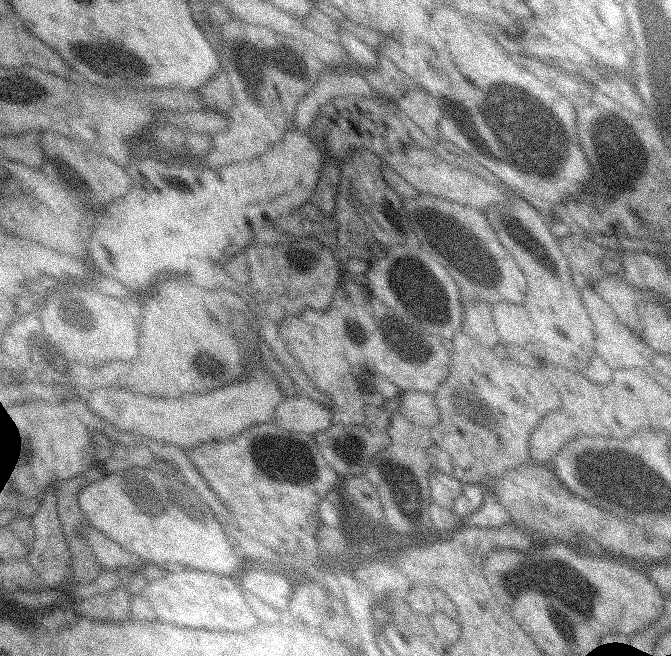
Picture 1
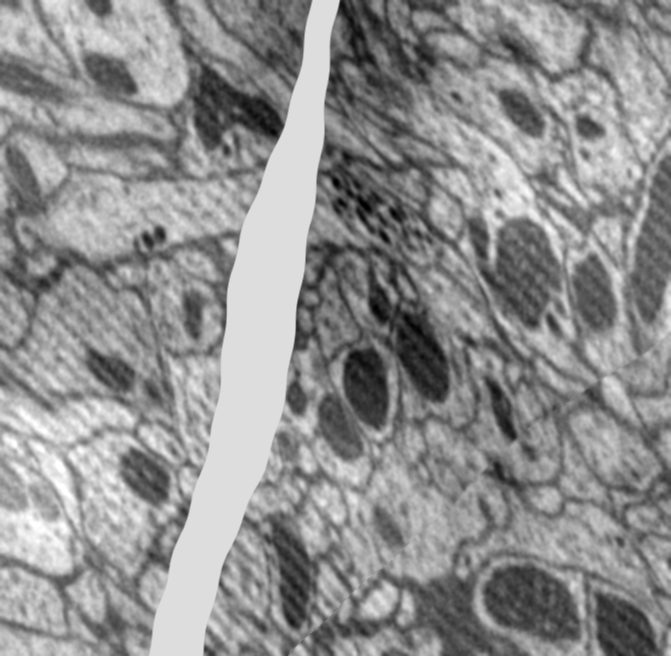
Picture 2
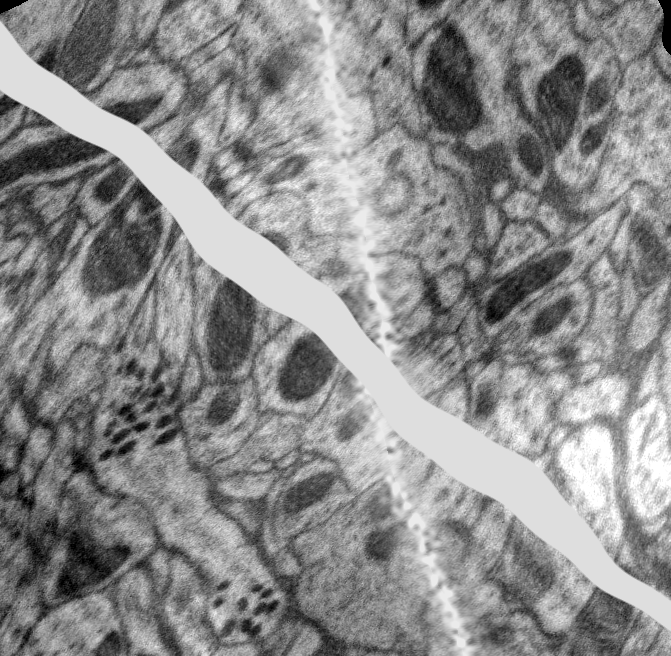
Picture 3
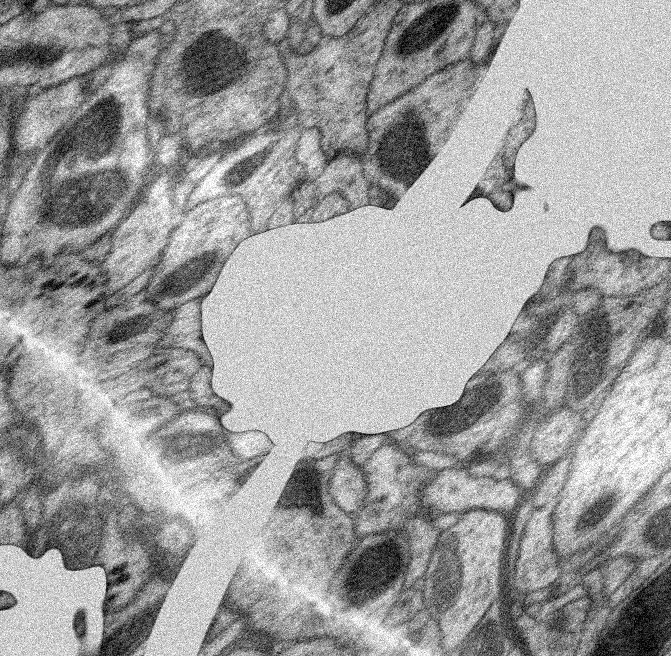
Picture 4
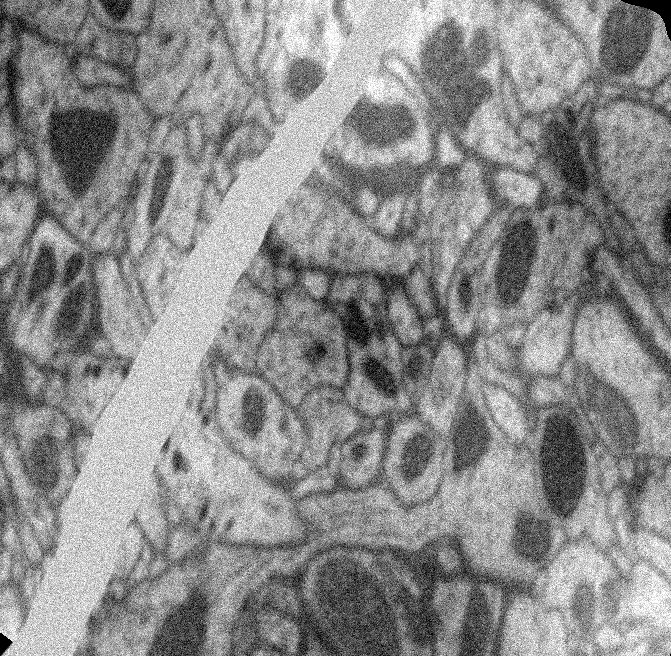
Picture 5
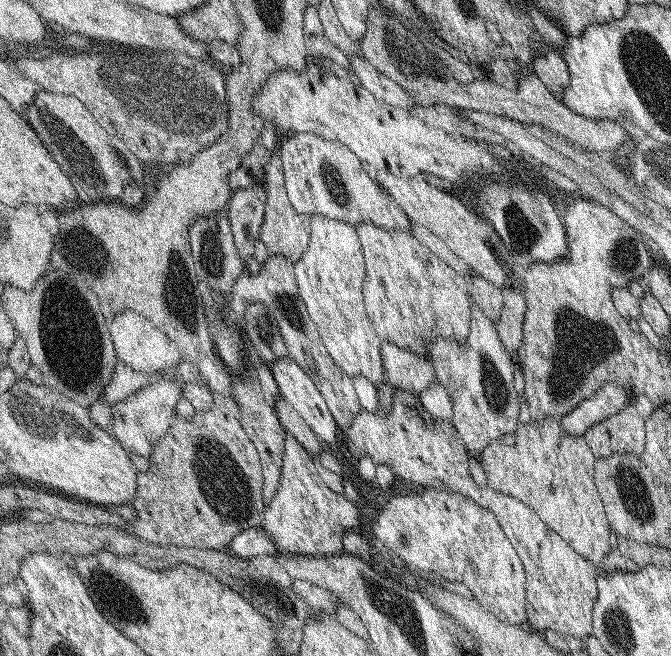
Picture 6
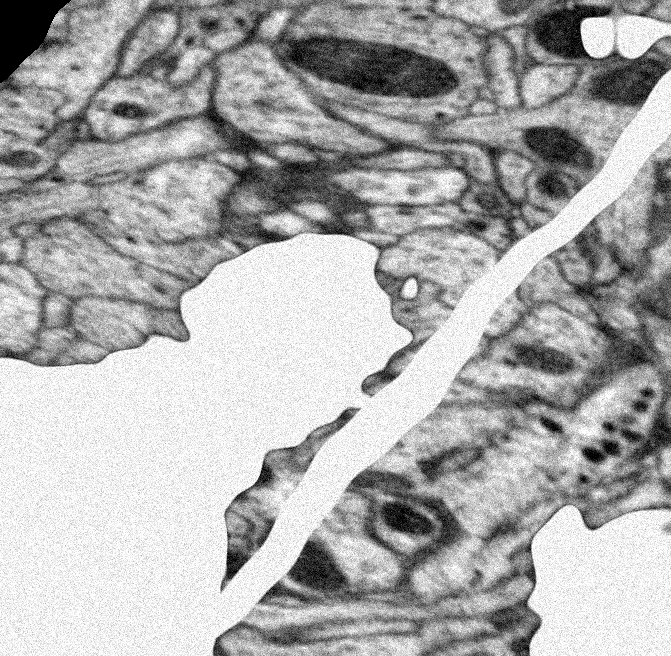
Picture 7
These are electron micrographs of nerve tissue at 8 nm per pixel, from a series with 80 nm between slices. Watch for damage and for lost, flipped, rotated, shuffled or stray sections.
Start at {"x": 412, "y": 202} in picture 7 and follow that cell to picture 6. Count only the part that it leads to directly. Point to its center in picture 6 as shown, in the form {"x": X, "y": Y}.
{"x": 295, "y": 385}

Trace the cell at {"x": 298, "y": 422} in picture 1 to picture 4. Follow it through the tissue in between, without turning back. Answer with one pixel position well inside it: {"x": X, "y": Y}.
{"x": 348, "y": 486}

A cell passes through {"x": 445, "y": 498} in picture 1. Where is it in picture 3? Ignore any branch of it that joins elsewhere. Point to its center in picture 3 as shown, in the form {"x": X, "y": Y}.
{"x": 518, "y": 241}

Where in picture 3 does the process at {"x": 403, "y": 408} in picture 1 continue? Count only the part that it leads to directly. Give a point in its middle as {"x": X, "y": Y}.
{"x": 450, "y": 284}

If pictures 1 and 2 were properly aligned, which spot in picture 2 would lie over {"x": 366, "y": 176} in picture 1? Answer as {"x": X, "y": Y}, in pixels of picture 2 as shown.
{"x": 372, "y": 268}

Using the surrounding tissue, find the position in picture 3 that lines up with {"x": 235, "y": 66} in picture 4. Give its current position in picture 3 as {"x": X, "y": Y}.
{"x": 291, "y": 76}

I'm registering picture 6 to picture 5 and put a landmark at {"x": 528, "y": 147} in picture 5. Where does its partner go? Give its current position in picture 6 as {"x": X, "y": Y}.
{"x": 295, "y": 581}

